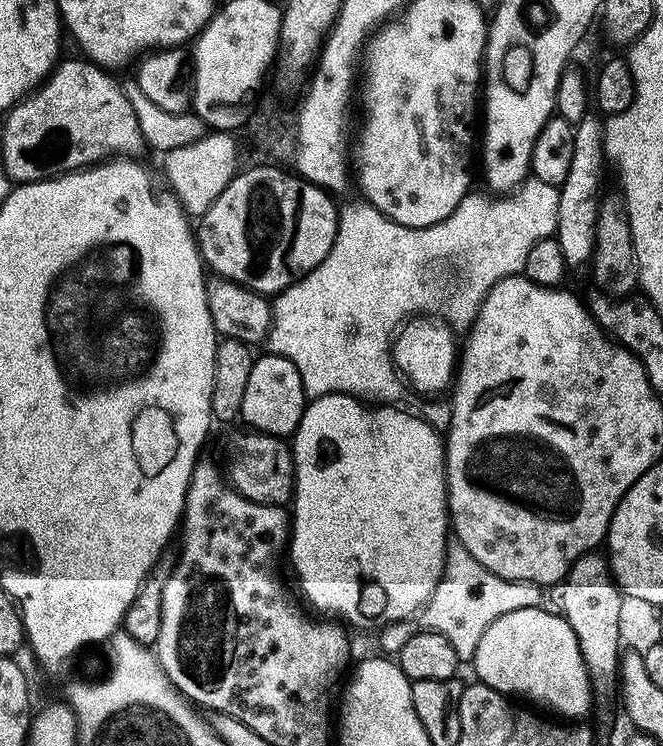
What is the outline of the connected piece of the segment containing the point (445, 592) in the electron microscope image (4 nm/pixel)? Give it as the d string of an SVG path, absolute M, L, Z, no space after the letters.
M452 542L444 553L444 573L438 586L434 586L434 594L418 613L419 627L450 638L454 654L458 654L460 661L468 662L475 654L482 634L495 620L514 610L537 607L541 603L540 592L535 584L507 580L486 570L464 551L460 543Z

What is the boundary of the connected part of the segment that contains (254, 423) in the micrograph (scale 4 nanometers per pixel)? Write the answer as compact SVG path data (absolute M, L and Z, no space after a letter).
M275 354L257 355L252 362L252 369L246 381L245 394L242 395L239 419L245 420L253 432L265 432L267 436L288 438L295 433L306 407L306 393L298 366L290 358Z

